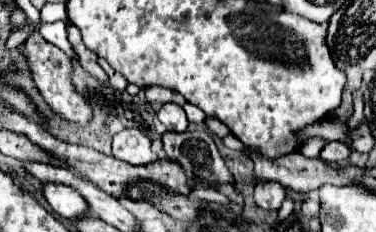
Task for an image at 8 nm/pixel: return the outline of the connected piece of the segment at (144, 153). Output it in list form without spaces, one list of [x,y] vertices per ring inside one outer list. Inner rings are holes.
[[[123,129],[113,137],[113,157],[131,165],[145,165],[157,161],[151,149],[151,139],[141,129]]]

